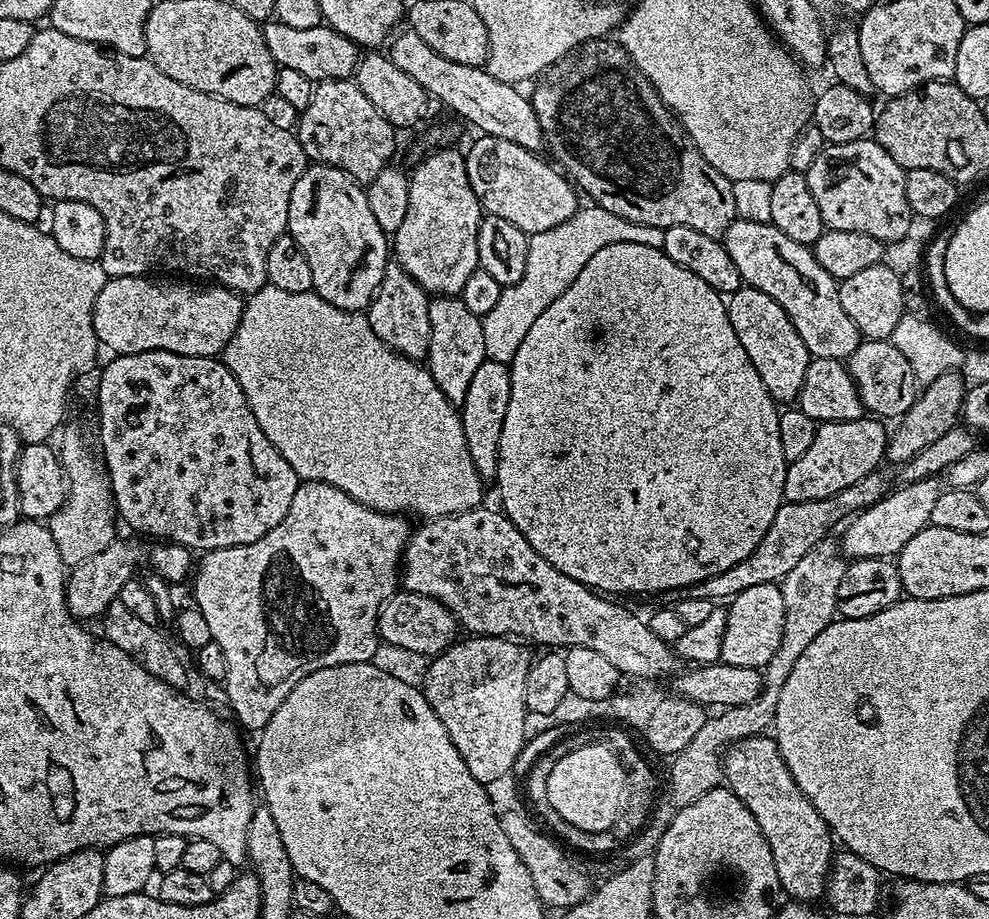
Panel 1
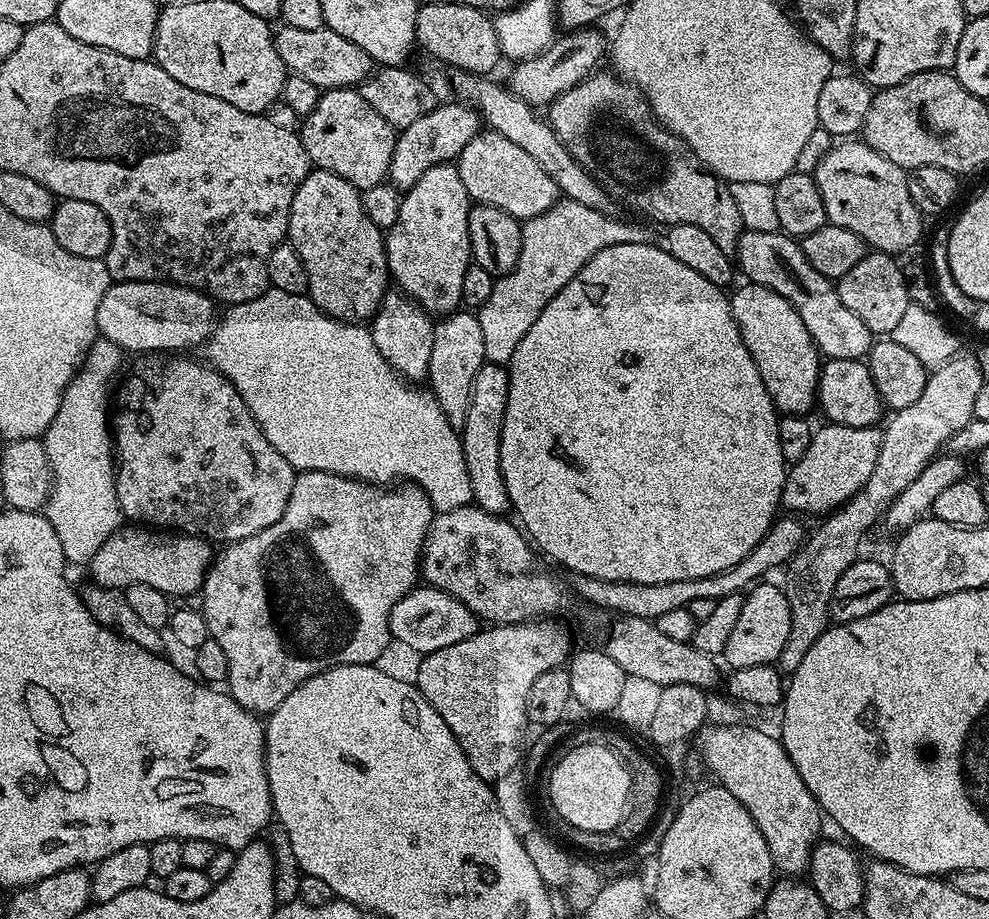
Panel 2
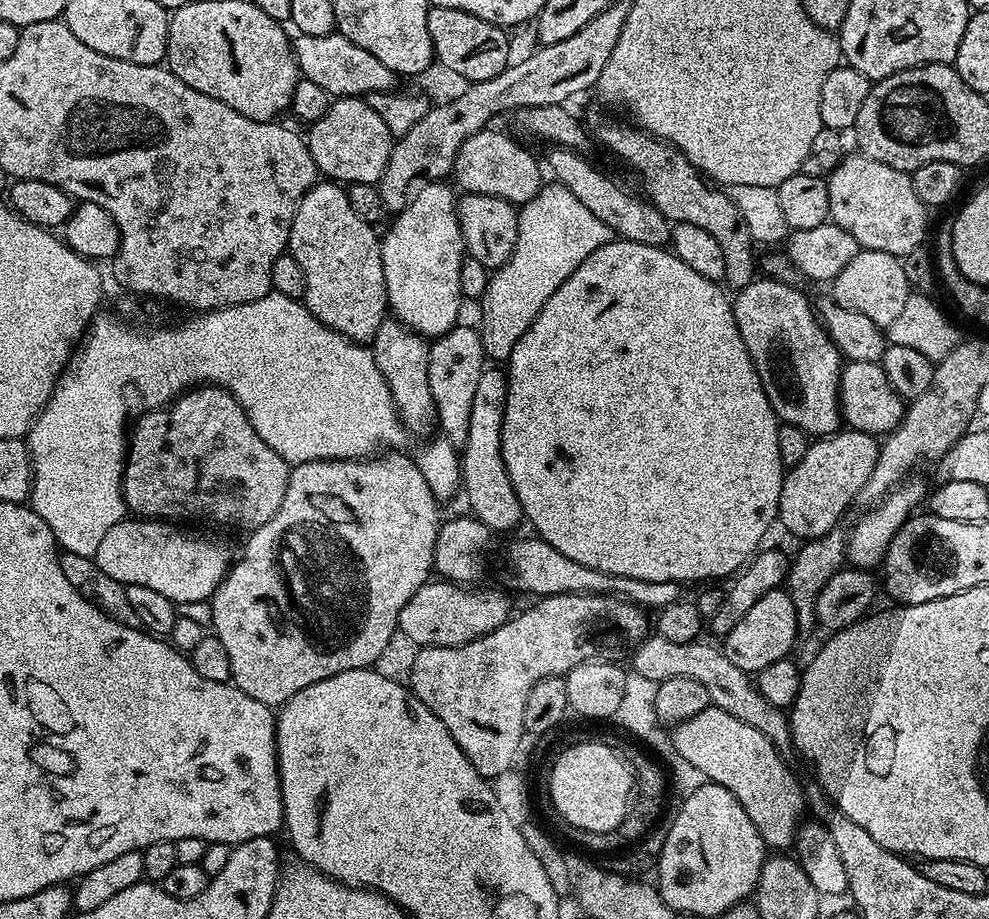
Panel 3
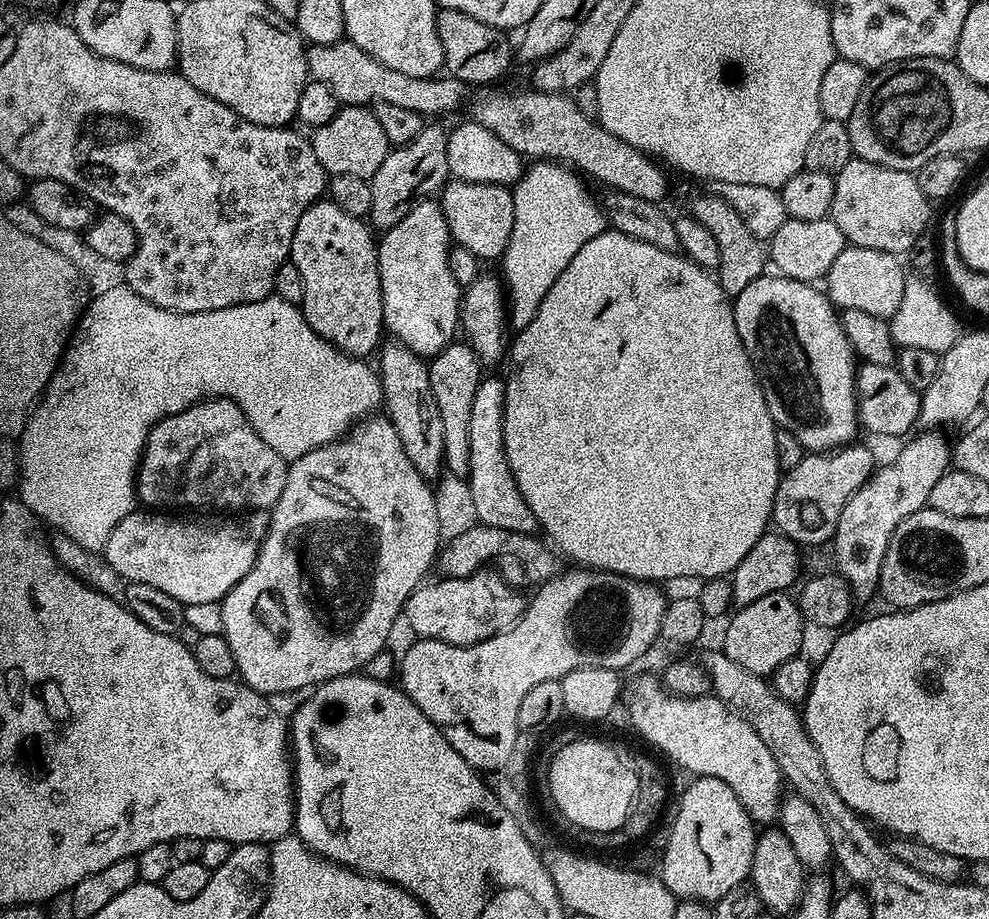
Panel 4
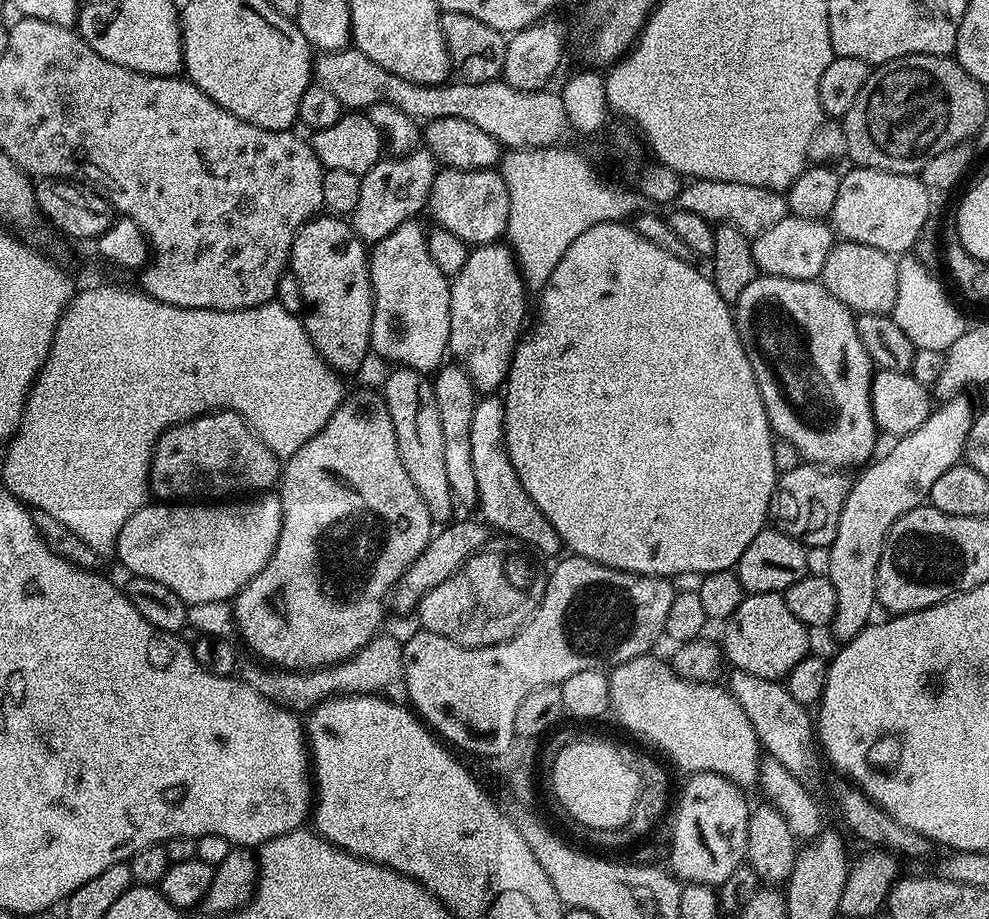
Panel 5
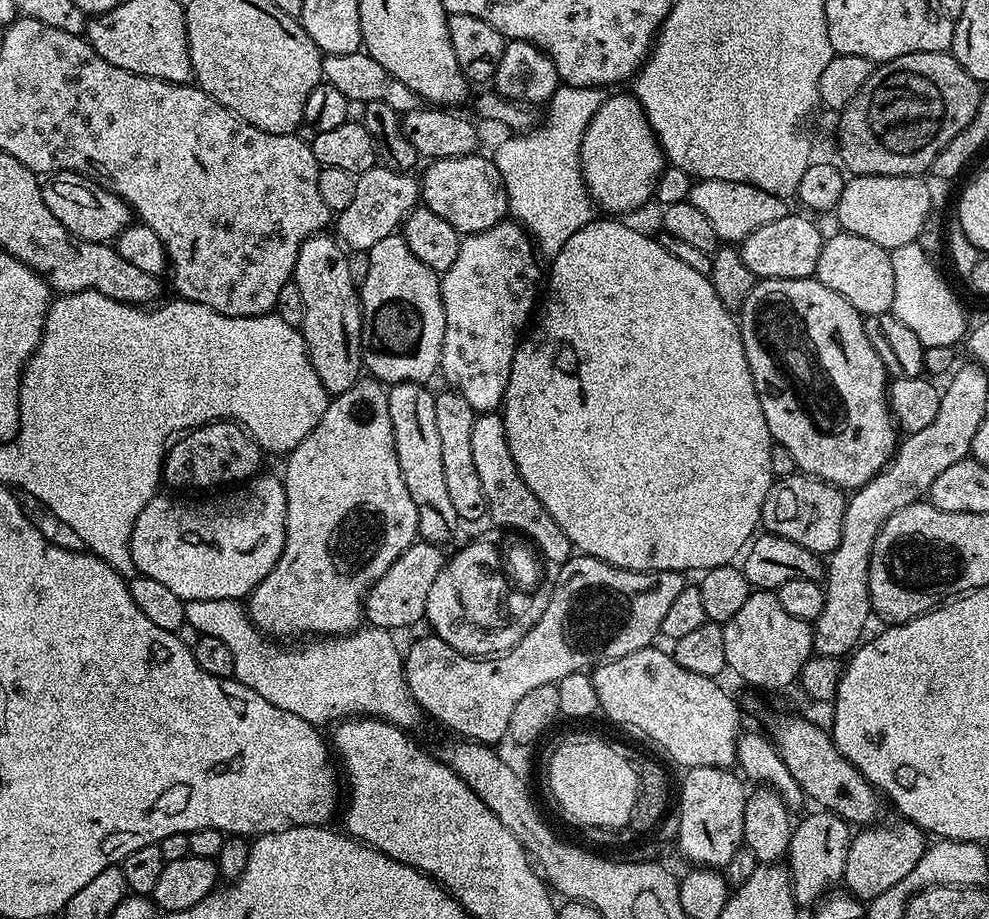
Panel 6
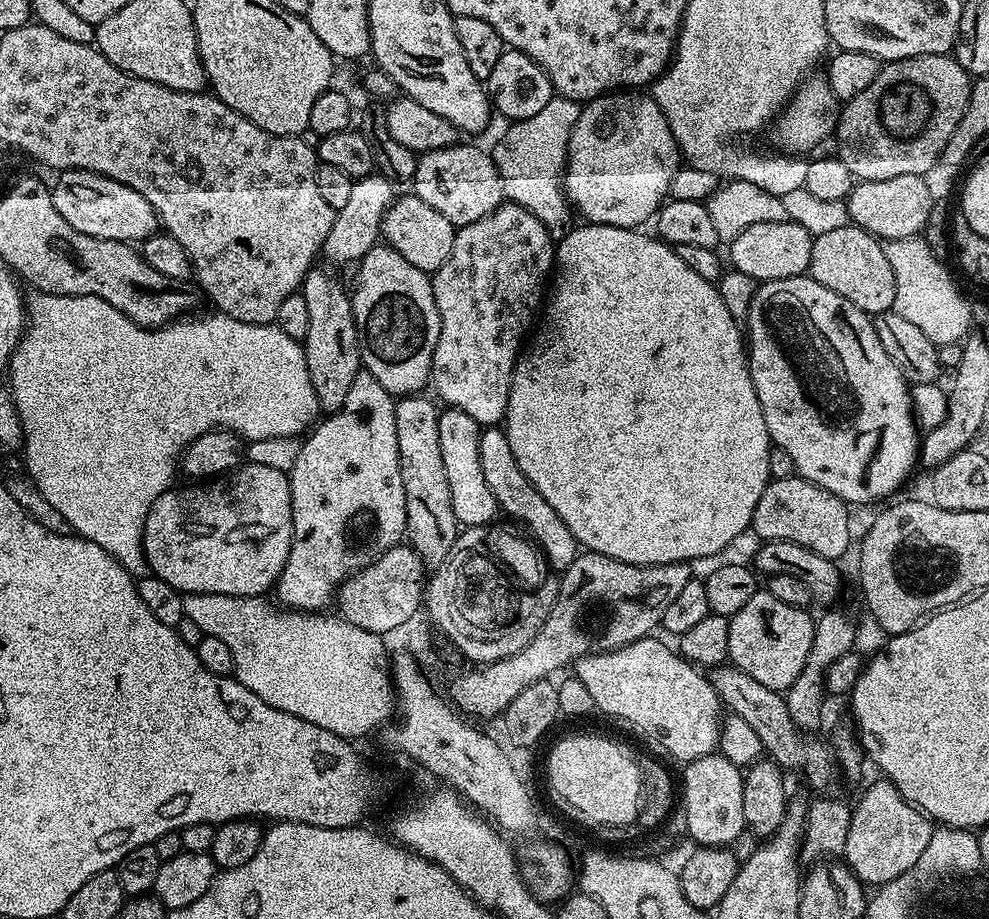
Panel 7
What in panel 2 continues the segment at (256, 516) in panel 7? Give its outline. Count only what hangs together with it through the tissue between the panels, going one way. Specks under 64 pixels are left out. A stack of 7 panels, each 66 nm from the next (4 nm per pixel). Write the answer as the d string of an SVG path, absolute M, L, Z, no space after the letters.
M121 526L116 529L115 534L106 538L94 554L90 571L97 580L95 583L100 588L125 589L135 584L142 586L154 586L154 590L162 590L164 595L169 598L175 596L188 596L191 592L199 593L204 587L204 578L208 574L214 559L213 545L209 541L199 536L189 536L187 534L177 534L172 530L153 530L148 526Z

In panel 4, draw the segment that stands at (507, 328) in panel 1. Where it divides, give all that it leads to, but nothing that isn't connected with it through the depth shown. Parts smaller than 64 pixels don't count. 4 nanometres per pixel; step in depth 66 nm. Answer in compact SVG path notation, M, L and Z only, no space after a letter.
M536 162L525 167L523 176L512 188L514 198L514 230L510 230L510 242L502 257L504 272L502 283L506 293L508 323L519 330L534 322L534 314L538 314L538 306L542 306L542 298L554 286L558 274L570 266L570 258L590 242L590 238L598 238L606 230L606 217L603 207L588 193L585 181L571 167L560 162Z

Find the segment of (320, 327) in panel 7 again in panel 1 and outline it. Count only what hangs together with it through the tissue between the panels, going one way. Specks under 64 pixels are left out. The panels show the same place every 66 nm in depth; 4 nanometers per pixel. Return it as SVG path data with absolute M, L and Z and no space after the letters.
M309 163L302 174L302 178L298 178L298 182L294 182L294 190L290 194L287 235L292 236L294 242L298 242L298 250L302 250L302 254L306 254L306 262L310 262L310 274L314 277L314 282L312 283L313 292L318 293L326 302L330 302L330 306L338 306L338 310L343 312L363 313L367 309L368 304L378 290L378 286L382 282L386 266L390 263L390 236L389 233L382 230L382 226L378 226L378 221L374 219L374 214L370 211L368 193L353 176L329 164Z

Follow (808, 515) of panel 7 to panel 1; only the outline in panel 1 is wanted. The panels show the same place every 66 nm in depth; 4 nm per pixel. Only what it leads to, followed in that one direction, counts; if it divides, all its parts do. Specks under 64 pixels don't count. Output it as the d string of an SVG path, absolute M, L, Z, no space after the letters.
M876 418L821 423L814 434L810 450L788 465L784 483L785 501L814 502L816 499L830 498L879 469L886 460L890 435L889 429L884 429L880 424L883 423Z

